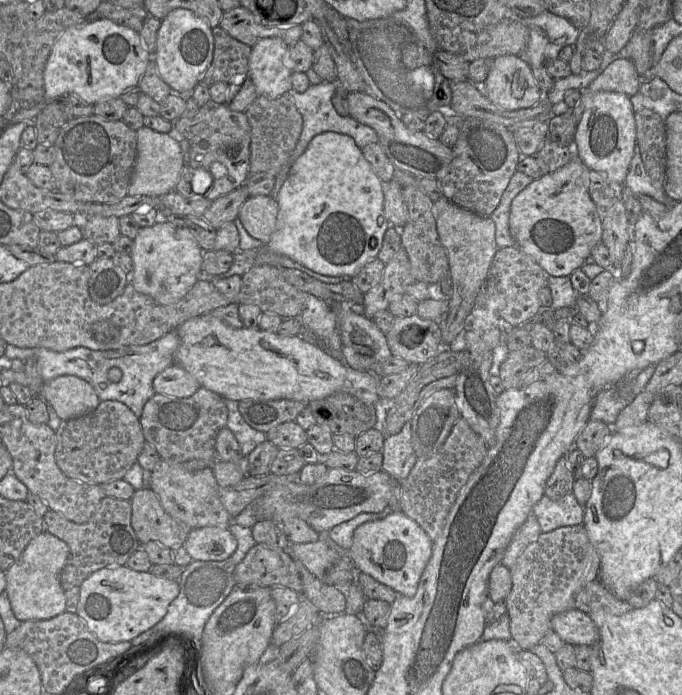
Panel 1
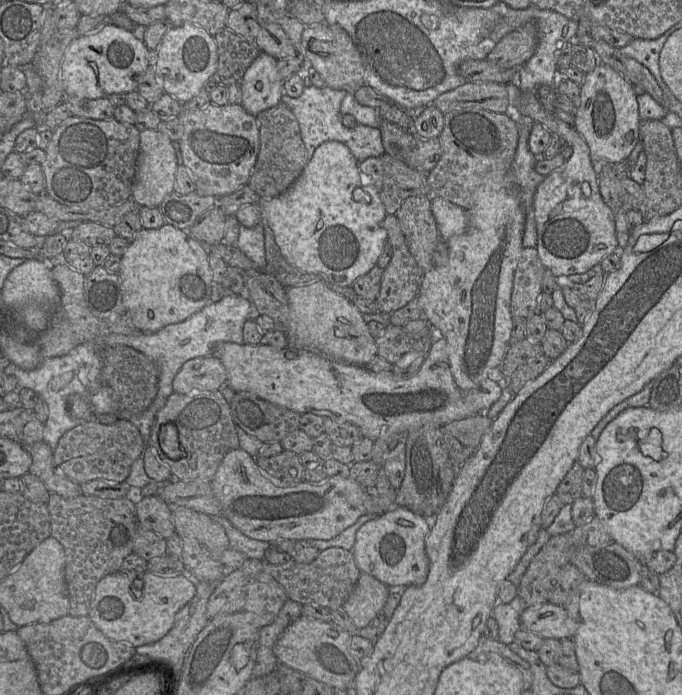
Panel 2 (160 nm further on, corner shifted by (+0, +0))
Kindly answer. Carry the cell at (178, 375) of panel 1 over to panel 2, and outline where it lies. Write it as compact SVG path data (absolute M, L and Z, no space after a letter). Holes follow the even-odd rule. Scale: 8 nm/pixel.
M198 357L186 361L176 374L172 386L178 394L195 394L219 390L227 383L222 362L214 357Z

